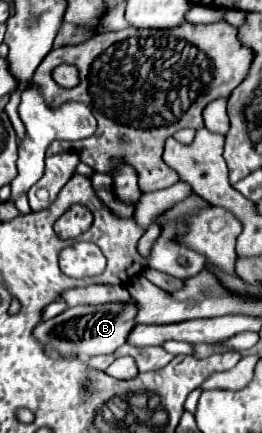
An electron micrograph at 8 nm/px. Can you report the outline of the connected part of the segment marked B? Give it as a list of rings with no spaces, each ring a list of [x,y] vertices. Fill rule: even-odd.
[[[108,302],[108,304],[80,304],[74,308],[66,308],[60,316],[46,320],[36,326],[34,336],[48,348],[60,356],[78,356],[88,360],[96,354],[112,354],[116,348],[128,342],[128,330],[136,326],[138,304],[130,302]]]

